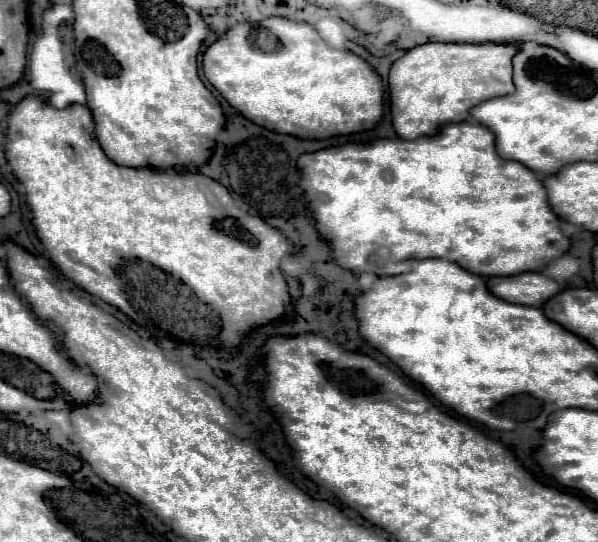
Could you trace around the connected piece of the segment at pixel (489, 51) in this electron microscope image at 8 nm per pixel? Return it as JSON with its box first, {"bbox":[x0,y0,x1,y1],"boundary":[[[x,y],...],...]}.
{"bbox":[389,43,521,139],"boundary":[[[425,43],[409,49],[399,61],[395,61],[389,69],[389,89],[391,89],[391,117],[393,117],[393,129],[401,139],[419,139],[421,135],[433,135],[441,123],[461,123],[469,119],[469,107],[477,107],[477,103],[483,103],[485,99],[495,99],[501,95],[513,93],[513,55],[521,51],[519,45],[497,45],[497,43],[485,43],[485,45],[459,45],[459,43]]]}

